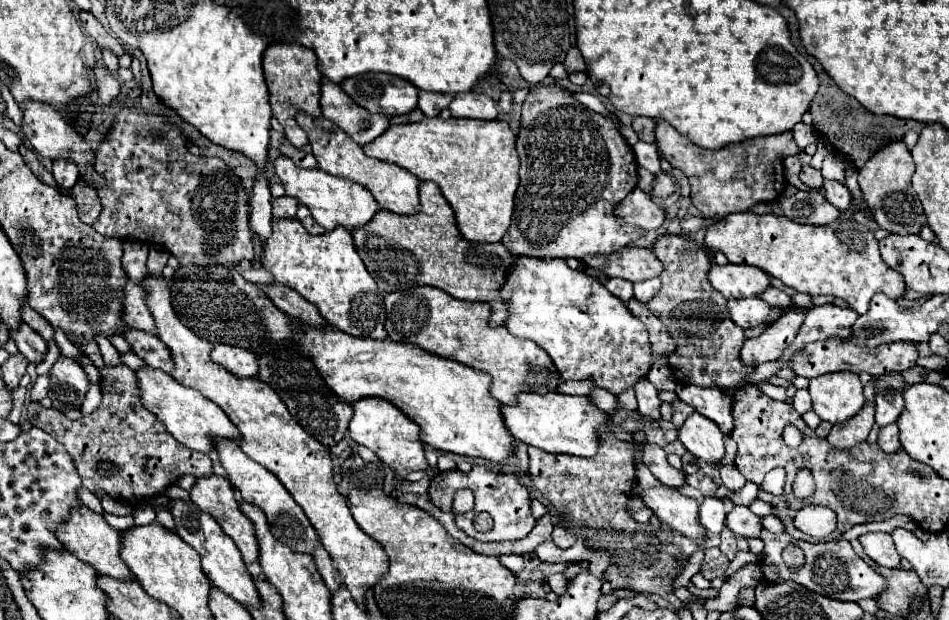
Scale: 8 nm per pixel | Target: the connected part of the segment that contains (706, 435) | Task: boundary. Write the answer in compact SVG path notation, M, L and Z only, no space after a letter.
M693 413L685 419L685 423L677 429L677 439L685 445L687 451L707 463L719 463L725 457L723 433L701 413Z

